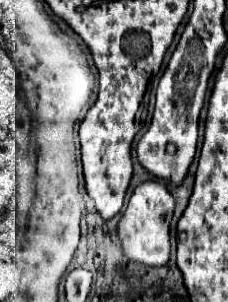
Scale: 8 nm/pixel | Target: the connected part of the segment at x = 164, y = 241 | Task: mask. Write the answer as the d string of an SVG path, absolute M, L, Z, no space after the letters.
M163 181L139 183L119 221L119 239L129 259L151 267L163 267L169 261L169 225L175 211L175 199Z

